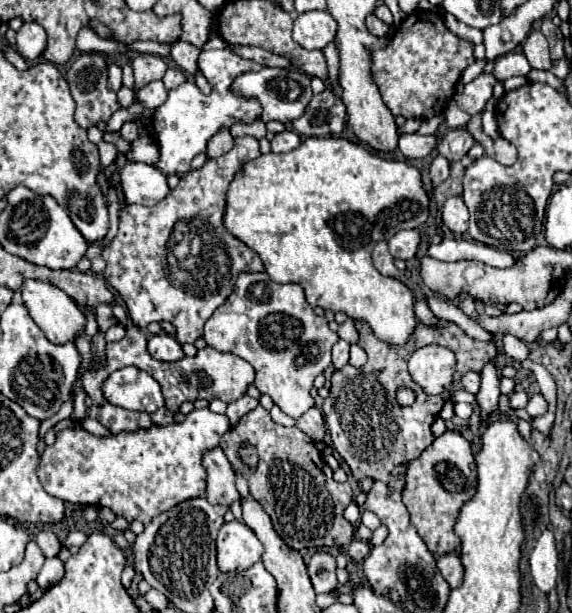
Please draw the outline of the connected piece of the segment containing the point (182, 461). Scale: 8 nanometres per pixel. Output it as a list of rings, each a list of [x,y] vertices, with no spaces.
[[[195,408],[185,416],[183,424],[151,424],[149,430],[111,436],[95,436],[83,428],[65,428],[57,432],[55,444],[45,446],[37,476],[45,492],[63,502],[107,506],[115,516],[129,522],[139,520],[147,526],[151,518],[189,498],[205,498],[201,450],[213,450],[229,428],[227,414],[215,414],[209,408]]]

